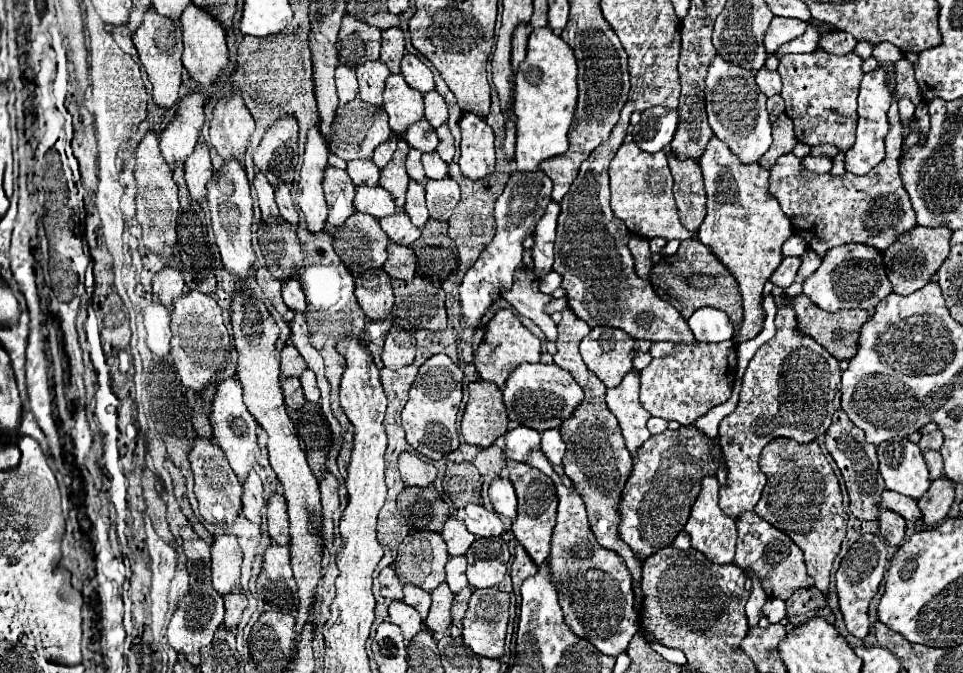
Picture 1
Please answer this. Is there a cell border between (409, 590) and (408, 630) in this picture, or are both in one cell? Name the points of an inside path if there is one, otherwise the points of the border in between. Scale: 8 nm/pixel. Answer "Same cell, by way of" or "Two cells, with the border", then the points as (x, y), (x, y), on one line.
Two cells, with the border (403, 600), (408, 605), (414, 607), (414, 609), (418, 611), (420, 617), (422, 617), (423, 620)

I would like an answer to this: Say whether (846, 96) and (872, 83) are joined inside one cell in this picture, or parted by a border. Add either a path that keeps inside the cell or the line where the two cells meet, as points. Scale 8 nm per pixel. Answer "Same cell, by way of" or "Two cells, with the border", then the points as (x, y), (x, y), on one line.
Two cells, with the border (845, 152), (848, 151), (848, 149), (850, 149), (852, 145), (854, 145), (856, 140), (858, 120), (857, 98), (859, 95), (859, 88), (865, 74)

